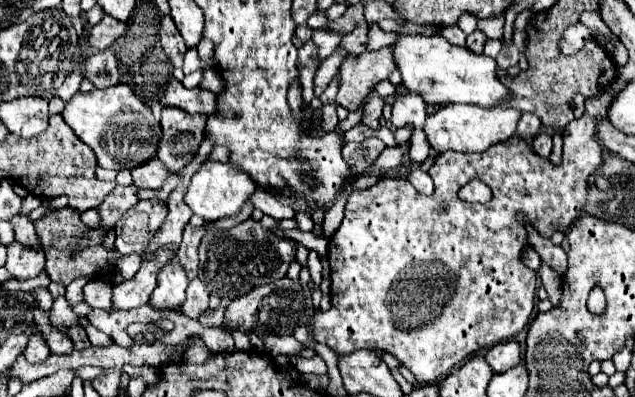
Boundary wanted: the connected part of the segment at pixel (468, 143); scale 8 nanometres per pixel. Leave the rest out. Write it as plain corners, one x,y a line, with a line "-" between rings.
442,106
432,116
428,116
428,122
424,126
430,146
436,152
456,150
456,152
482,152
488,150
494,142
502,142
502,138
510,138
516,132
516,122
520,118
518,108
496,108
496,110
484,110
480,106

